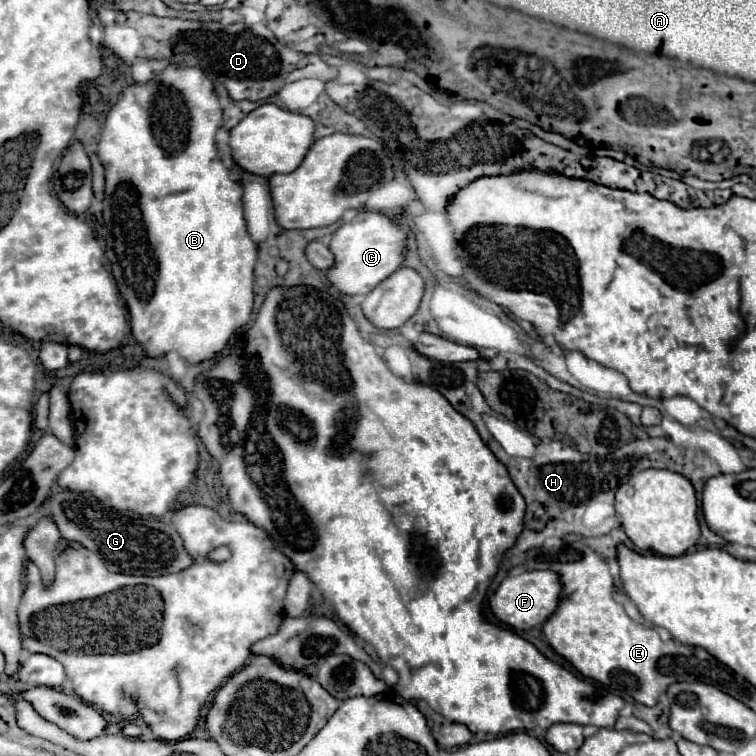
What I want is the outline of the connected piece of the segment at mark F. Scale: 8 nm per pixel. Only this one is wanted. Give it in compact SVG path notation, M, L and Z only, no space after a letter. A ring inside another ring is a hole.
M527 571L515 577L505 577L495 589L495 593L489 597L491 613L503 623L517 631L527 631L531 627L541 625L557 607L561 593L561 583L557 573L553 571Z

